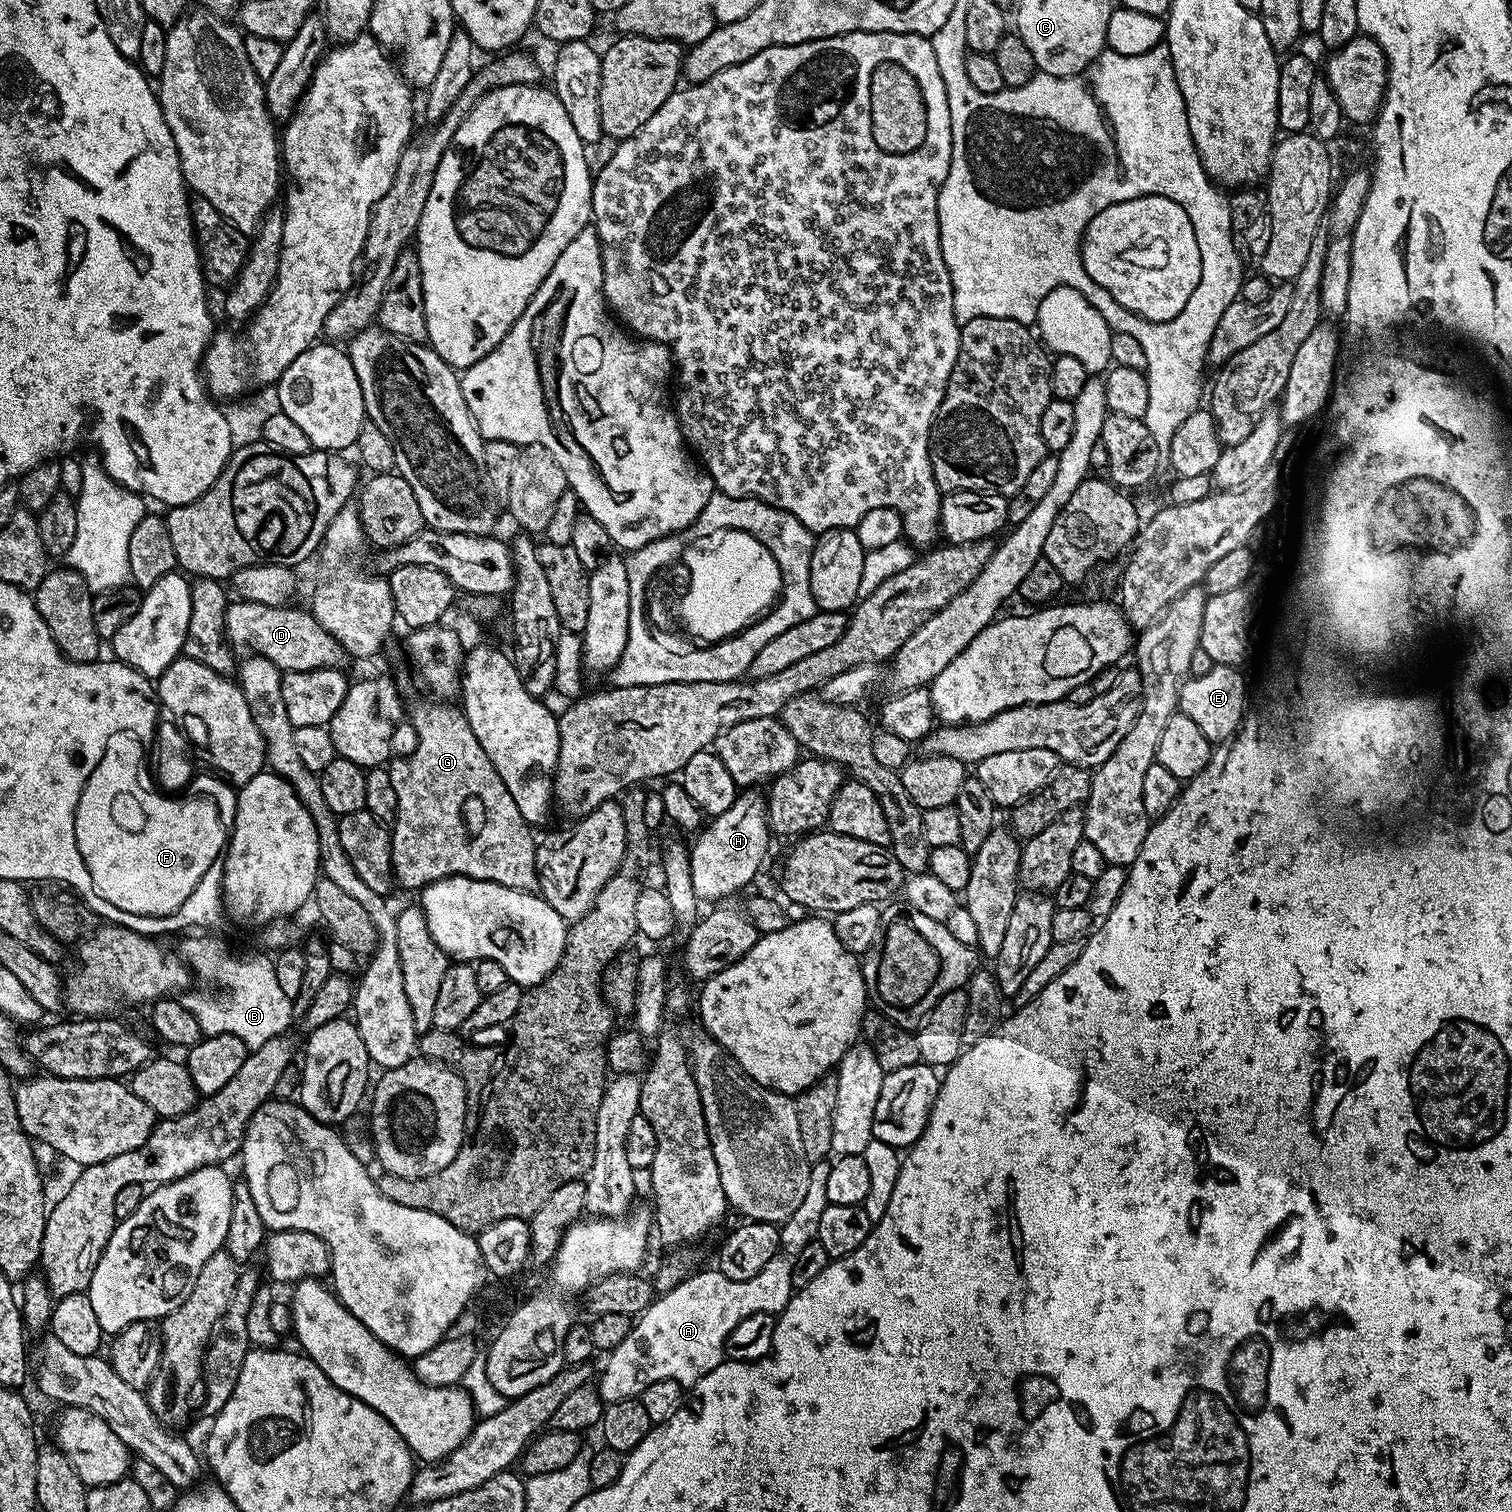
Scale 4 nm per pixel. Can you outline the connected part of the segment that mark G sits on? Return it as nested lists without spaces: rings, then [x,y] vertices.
[[[435,702],[436,704],[420,704],[412,712],[412,728],[416,731],[416,745],[412,748],[408,760],[391,761],[388,773],[390,782],[394,782],[394,794],[398,794],[398,810],[396,811],[396,823],[391,825],[390,833],[392,840],[392,874],[397,885],[404,888],[419,890],[428,884],[438,882],[447,876],[469,876],[475,880],[489,880],[498,882],[502,886],[510,886],[519,892],[536,892],[540,886],[540,875],[536,873],[536,845],[537,837],[532,837],[533,829],[522,818],[518,806],[514,806],[514,798],[510,798],[510,790],[502,782],[498,770],[486,758],[486,750],[474,738],[474,730],[470,730],[470,722],[465,718],[459,707],[451,708],[448,702]]]

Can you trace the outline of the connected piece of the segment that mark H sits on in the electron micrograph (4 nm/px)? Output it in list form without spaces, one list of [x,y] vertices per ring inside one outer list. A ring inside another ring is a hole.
[[[756,790],[741,791],[730,810],[711,817],[709,824],[690,844],[691,882],[699,901],[718,902],[748,885],[764,862],[770,837],[765,797],[761,793],[759,796]]]

